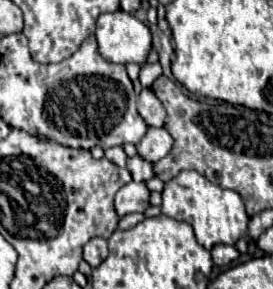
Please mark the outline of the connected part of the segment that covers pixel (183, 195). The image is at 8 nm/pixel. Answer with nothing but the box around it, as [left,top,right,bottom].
[160,171,248,249]

